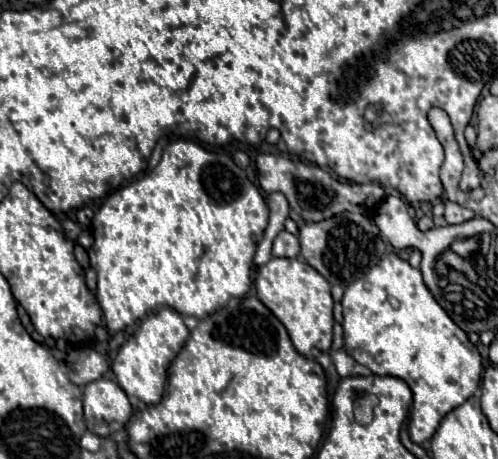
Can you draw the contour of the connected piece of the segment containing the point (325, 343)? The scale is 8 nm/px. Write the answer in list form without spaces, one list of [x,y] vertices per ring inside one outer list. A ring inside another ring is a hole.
[[[272,257],[256,273],[256,295],[258,299],[282,321],[288,329],[290,341],[296,351],[308,359],[316,359],[326,353],[332,345],[332,295],[330,283],[316,273],[308,263],[298,259],[278,259]]]

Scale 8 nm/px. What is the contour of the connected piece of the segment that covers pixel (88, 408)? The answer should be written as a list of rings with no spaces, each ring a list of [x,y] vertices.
[[[98,379],[84,387],[84,417],[88,431],[108,437],[128,423],[132,405],[116,381]]]

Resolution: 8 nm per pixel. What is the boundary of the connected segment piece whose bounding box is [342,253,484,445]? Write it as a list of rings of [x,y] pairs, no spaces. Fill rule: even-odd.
[[[386,253],[378,265],[374,265],[362,279],[346,287],[342,297],[344,307],[344,351],[354,357],[360,365],[368,367],[376,375],[394,375],[408,383],[414,393],[414,403],[410,409],[408,435],[414,443],[426,443],[442,417],[454,407],[462,405],[468,397],[474,395],[482,381],[482,357],[478,349],[470,343],[468,335],[444,313],[438,301],[428,293],[420,269],[414,269],[406,259],[400,259],[396,253]]]

